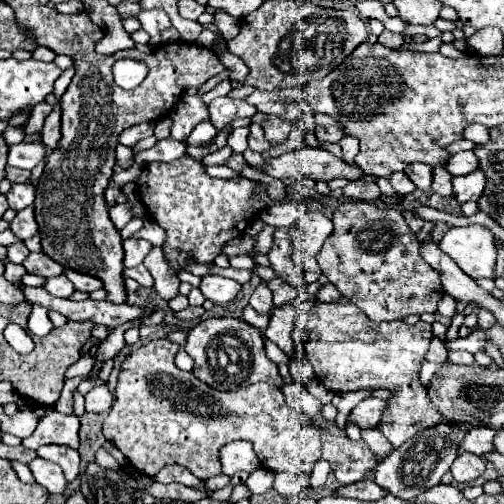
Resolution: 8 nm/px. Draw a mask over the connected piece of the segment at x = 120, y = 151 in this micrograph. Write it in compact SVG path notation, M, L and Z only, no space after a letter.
M118 144L116 146L116 158L118 158L118 166L122 168L122 170L128 170L130 166L132 166L132 148L128 148L128 146L124 146L124 144Z

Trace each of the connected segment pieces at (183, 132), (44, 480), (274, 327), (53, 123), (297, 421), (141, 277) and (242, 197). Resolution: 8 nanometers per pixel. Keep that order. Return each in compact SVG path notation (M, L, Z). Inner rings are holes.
M184 94L170 112L172 118L172 138L174 140L186 140L196 124L210 120L210 114L206 110L206 104L200 98Z
M36 458L28 466L32 470L34 480L38 484L42 484L44 488L48 488L50 494L62 494L66 490L66 478L64 478L64 472L60 470L58 464L42 460L42 458Z
M284 304L272 310L270 316L270 324L264 332L266 338L270 338L274 344L278 344L278 348L294 358L296 356L296 344L292 340L292 330L294 330L294 306L292 304Z
M56 106L52 112L50 112L50 116L46 118L46 122L44 122L44 128L42 128L42 142L50 148L50 150L54 150L54 148L58 148L58 142L60 142L60 106Z
M152 340L142 348L126 356L120 372L120 382L116 388L116 400L102 424L102 434L112 442L134 468L144 476L156 476L166 464L180 464L188 468L196 478L206 480L220 474L218 450L222 444L232 440L248 440L254 444L254 452L262 468L270 472L292 472L292 474L312 474L314 464L322 458L322 430L324 426L310 416L292 410L284 404L280 388L258 382L236 392L220 392L198 380L192 372L182 372L174 364L178 344L170 340Z
M140 264L140 266L136 266L136 268L126 268L124 270L124 276L128 276L128 278L134 278L140 286L144 286L144 288L152 288L154 286L154 278L152 278L152 274L148 272L148 268L144 266L144 264Z
M184 154L174 162L152 162L142 168L136 180L138 196L152 220L164 228L164 256L170 270L182 270L192 262L210 264L222 248L244 234L252 212L262 212L276 203L269 199L266 186L245 177L219 179L204 172L202 162ZM258 190L258 192L256 192Z

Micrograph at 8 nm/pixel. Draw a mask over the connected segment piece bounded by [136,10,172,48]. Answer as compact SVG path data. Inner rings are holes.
M140 10L136 14L136 18L140 20L142 30L146 30L150 34L150 46L158 48L162 44L162 38L160 38L162 32L172 26L168 14L164 10Z

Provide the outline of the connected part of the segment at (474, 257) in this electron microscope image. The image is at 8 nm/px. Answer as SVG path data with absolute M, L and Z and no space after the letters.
M468 224L464 228L450 228L440 242L440 250L474 280L494 276L496 240L486 226Z

